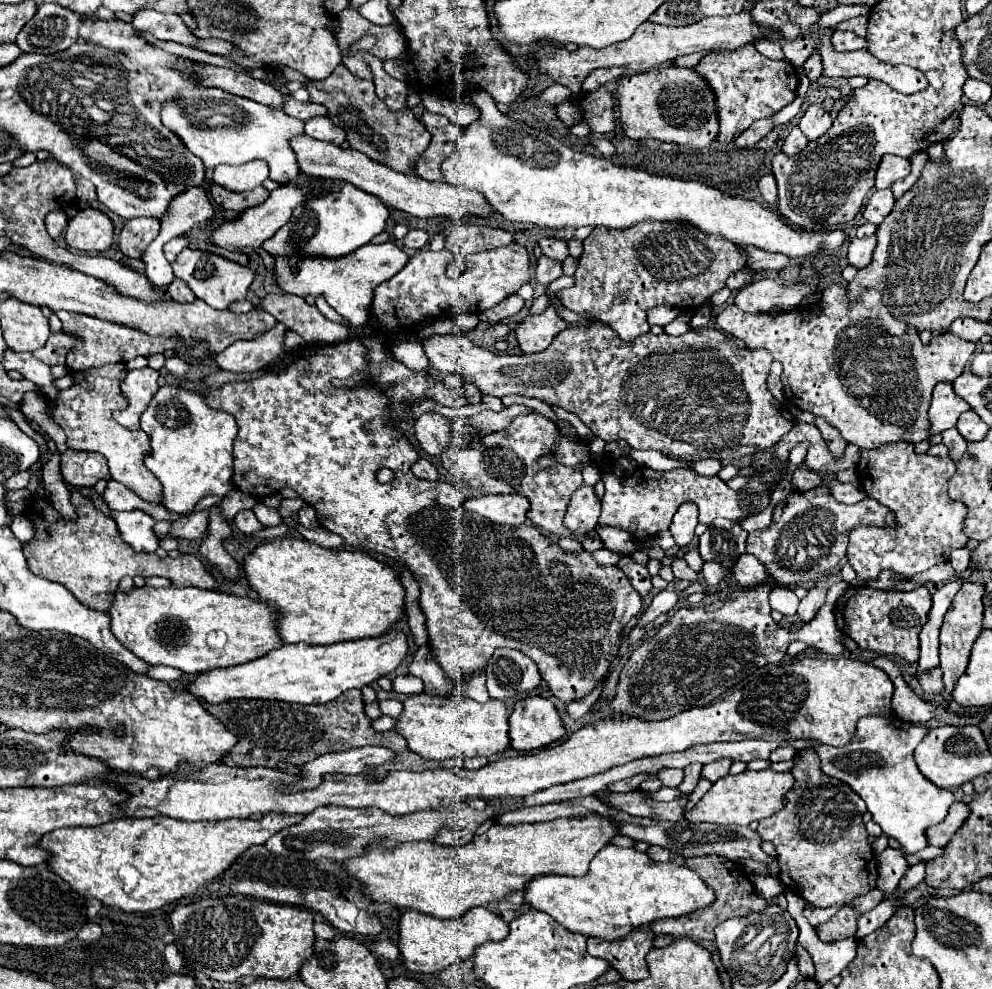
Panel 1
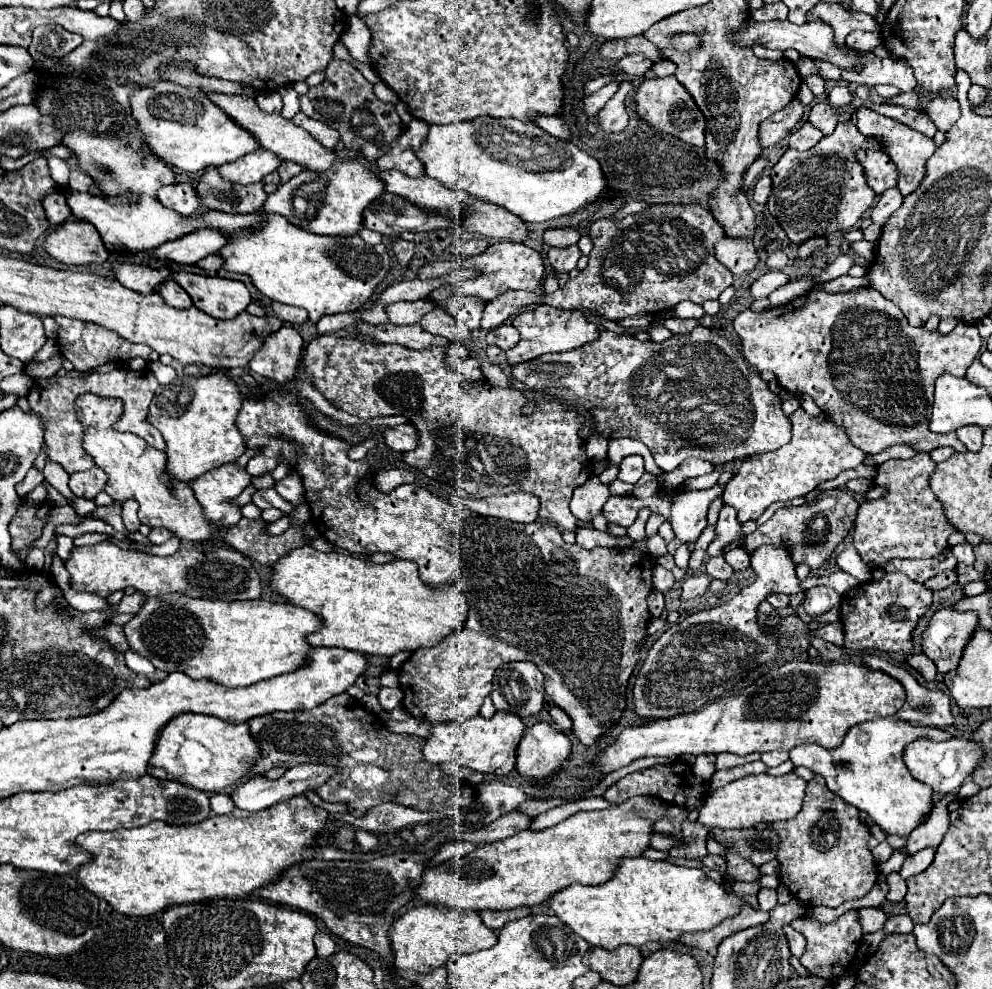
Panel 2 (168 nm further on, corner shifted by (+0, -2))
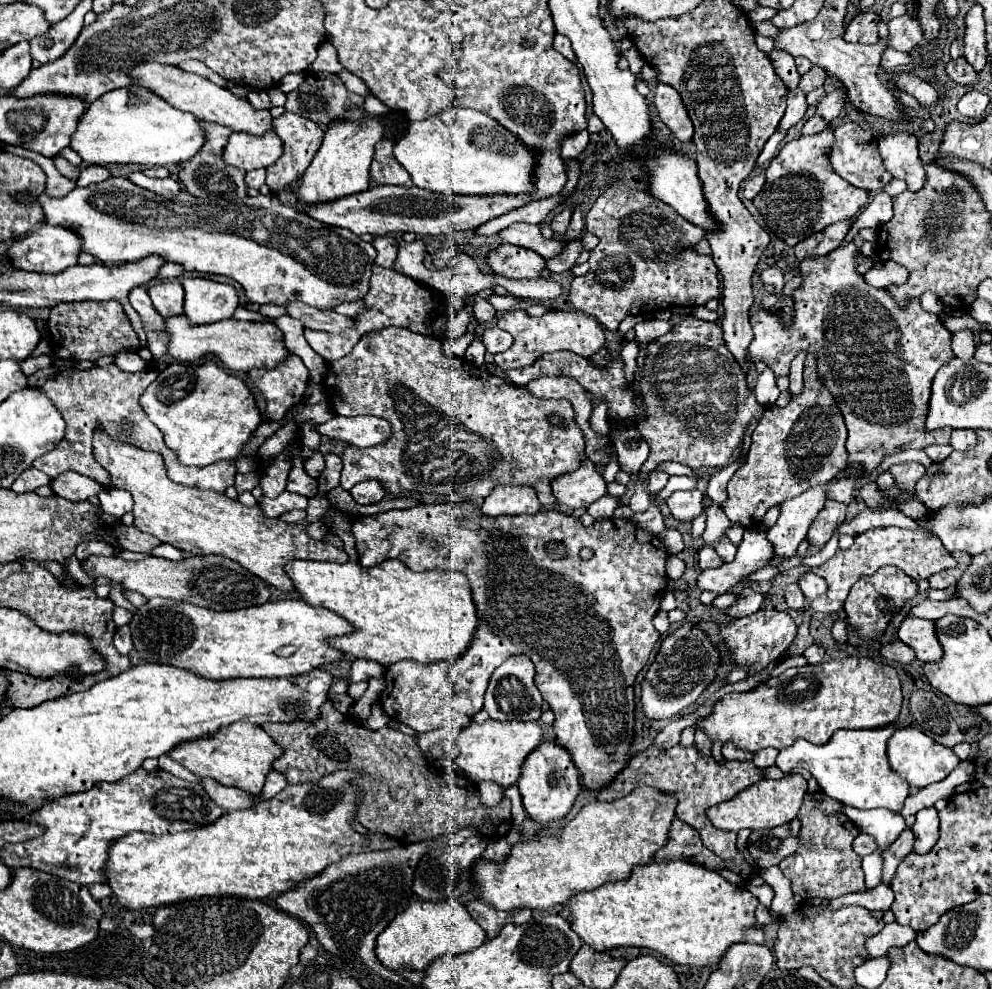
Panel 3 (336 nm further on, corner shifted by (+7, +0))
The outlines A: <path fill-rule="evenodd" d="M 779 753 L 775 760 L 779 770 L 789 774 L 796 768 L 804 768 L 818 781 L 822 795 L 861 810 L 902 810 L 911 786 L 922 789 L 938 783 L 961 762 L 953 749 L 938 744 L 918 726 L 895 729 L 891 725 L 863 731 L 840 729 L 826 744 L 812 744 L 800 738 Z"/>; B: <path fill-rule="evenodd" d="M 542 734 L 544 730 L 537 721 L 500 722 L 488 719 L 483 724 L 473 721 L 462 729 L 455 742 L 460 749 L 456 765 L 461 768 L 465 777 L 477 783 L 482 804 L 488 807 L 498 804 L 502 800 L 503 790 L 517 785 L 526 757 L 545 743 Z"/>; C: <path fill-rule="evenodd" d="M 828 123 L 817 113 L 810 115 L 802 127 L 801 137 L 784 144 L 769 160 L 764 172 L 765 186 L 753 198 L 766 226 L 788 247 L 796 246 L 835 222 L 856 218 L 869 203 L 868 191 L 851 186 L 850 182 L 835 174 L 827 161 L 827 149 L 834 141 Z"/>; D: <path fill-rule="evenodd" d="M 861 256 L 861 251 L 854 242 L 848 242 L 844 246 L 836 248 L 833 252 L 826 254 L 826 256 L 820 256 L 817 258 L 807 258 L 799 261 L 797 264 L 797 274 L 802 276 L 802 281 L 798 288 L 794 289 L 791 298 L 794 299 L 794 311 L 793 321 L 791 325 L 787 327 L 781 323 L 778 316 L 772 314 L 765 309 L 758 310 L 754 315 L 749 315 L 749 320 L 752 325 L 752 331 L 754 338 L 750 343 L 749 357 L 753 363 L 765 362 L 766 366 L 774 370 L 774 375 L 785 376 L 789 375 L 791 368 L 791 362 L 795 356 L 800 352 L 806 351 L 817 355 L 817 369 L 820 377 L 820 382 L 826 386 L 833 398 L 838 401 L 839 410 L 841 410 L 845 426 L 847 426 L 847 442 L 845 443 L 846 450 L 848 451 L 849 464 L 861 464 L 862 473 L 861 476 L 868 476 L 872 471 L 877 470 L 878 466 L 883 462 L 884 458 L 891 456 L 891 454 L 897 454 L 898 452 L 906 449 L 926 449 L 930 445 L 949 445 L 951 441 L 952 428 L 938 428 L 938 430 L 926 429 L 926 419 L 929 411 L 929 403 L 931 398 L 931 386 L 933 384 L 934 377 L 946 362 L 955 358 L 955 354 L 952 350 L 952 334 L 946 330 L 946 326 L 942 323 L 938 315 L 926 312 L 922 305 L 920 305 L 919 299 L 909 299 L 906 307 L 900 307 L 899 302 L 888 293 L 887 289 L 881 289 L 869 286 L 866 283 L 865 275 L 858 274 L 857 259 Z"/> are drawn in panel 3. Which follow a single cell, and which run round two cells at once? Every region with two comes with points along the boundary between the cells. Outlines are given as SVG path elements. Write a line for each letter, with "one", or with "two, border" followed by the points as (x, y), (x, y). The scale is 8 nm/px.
A: two, border (895, 729), (886, 743), (885, 753), (887, 762), (910, 786)
B: two, border (477, 783), (482, 780), (489, 780), (497, 783), (504, 789)
C: two, border (827, 127), (820, 132), (801, 136)
D: one

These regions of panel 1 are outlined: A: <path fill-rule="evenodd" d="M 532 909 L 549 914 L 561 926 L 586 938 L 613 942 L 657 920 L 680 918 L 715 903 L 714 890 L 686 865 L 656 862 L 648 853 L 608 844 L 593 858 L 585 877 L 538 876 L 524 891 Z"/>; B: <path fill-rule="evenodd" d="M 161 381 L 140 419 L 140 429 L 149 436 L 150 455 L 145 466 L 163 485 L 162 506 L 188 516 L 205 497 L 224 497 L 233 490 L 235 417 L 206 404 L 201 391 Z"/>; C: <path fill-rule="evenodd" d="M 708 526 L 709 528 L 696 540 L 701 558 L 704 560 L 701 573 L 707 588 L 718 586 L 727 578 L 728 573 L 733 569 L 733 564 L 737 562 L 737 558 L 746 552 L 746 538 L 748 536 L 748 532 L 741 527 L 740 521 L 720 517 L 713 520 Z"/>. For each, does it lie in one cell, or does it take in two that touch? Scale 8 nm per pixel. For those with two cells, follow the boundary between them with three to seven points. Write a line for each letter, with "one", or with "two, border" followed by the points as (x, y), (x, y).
A: one
B: one
C: two, border (704, 562), (718, 561), (727, 573)

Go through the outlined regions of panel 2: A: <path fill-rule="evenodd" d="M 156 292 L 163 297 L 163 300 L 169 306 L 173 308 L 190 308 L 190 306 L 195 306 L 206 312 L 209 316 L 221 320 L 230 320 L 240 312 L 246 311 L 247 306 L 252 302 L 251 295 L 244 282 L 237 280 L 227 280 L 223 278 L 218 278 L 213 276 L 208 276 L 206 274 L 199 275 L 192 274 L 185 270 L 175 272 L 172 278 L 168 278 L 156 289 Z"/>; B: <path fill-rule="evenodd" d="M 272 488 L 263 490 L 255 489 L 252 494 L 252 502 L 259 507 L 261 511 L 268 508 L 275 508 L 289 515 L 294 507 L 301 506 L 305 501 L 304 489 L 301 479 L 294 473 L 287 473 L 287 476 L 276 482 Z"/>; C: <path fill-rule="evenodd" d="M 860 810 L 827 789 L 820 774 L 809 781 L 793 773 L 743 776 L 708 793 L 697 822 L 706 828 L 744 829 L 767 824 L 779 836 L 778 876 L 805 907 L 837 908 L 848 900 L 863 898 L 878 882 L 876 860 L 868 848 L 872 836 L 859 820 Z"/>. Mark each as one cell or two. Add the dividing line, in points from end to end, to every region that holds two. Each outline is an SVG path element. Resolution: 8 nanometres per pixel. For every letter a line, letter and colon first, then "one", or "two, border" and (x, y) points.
A: two, border (172, 278), (189, 296), (194, 305)
B: two, border (274, 486), (278, 494), (294, 506)
C: two, border (807, 781), (800, 809), (789, 819), (772, 821), (768, 825)

